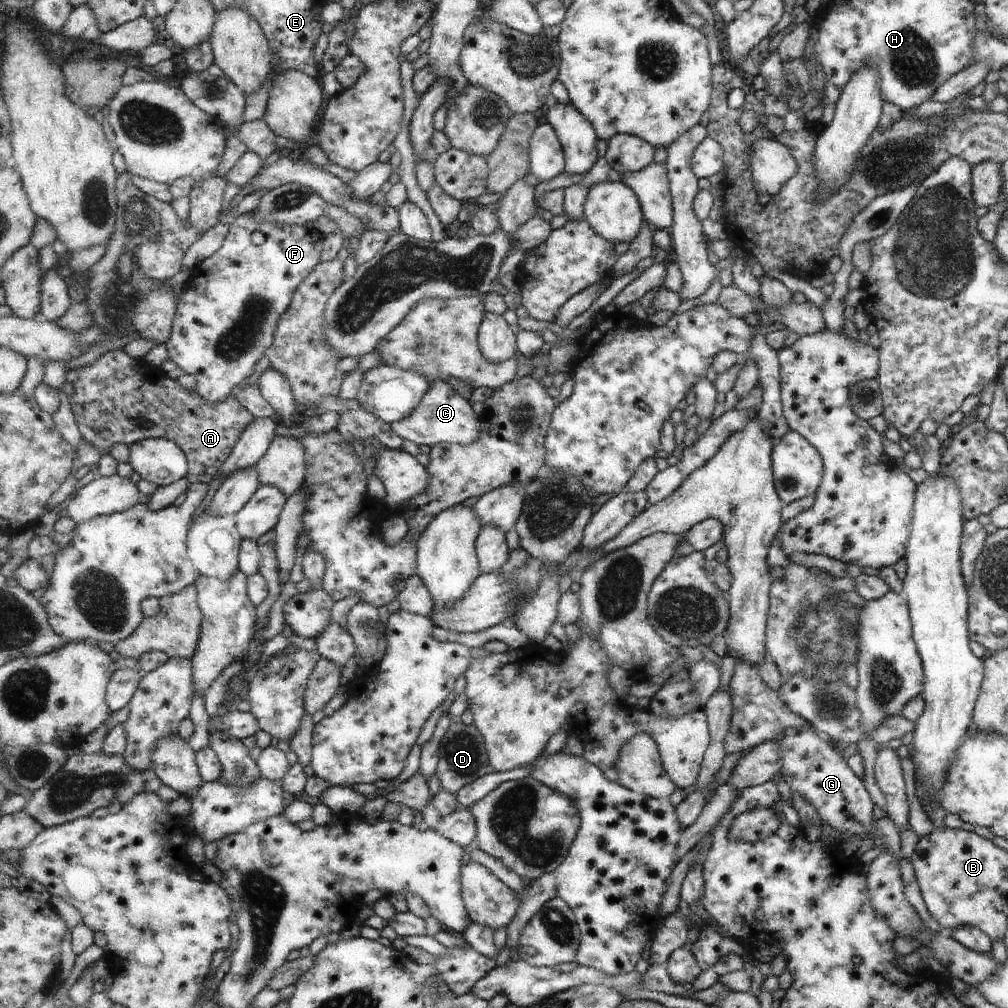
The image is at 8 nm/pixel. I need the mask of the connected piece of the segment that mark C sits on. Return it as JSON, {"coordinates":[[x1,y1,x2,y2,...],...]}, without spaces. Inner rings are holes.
{"coordinates":[[435,381,431,388,421,398,421,404,411,410,411,416,392,424,392,429,405,440,410,440,418,446,421,444,434,447,439,443,473,444,484,426,483,417,477,416,472,404,469,404,459,391,447,381]]}

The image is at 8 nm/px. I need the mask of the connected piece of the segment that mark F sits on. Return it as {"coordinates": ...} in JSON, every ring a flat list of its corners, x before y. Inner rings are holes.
{"coordinates":[[251,211,233,220,222,246,208,260,221,262,217,278,199,274,179,296,172,335,165,344,175,364,195,376,195,390,205,401,224,401,255,372,257,362,274,345,275,331,294,294,321,264,323,238,319,229,259,222],[257,230,264,232,262,244,253,242]]}

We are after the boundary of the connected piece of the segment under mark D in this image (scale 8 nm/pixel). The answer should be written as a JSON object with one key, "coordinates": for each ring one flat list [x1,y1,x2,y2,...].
{"coordinates":[[455,721,449,727,441,743,437,772,441,788,452,792,456,796,466,784,475,782,478,778,495,771,490,763,486,742,480,730,473,724,465,725,463,722]]}

